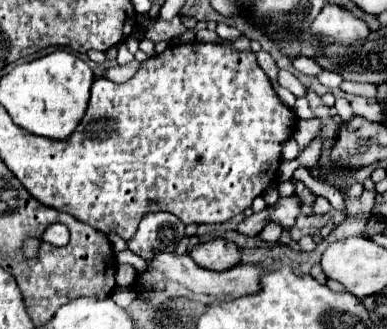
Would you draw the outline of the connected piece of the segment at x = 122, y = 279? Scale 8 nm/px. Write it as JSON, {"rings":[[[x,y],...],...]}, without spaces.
{"rings":[[[118,265],[118,273],[116,273],[116,283],[120,287],[128,287],[130,283],[136,281],[136,269],[132,265]]]}

